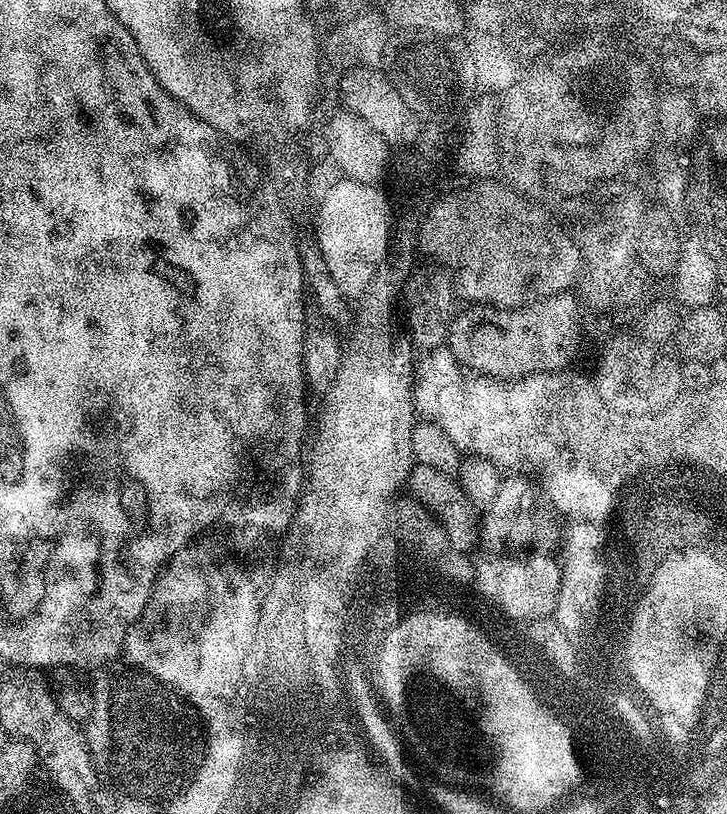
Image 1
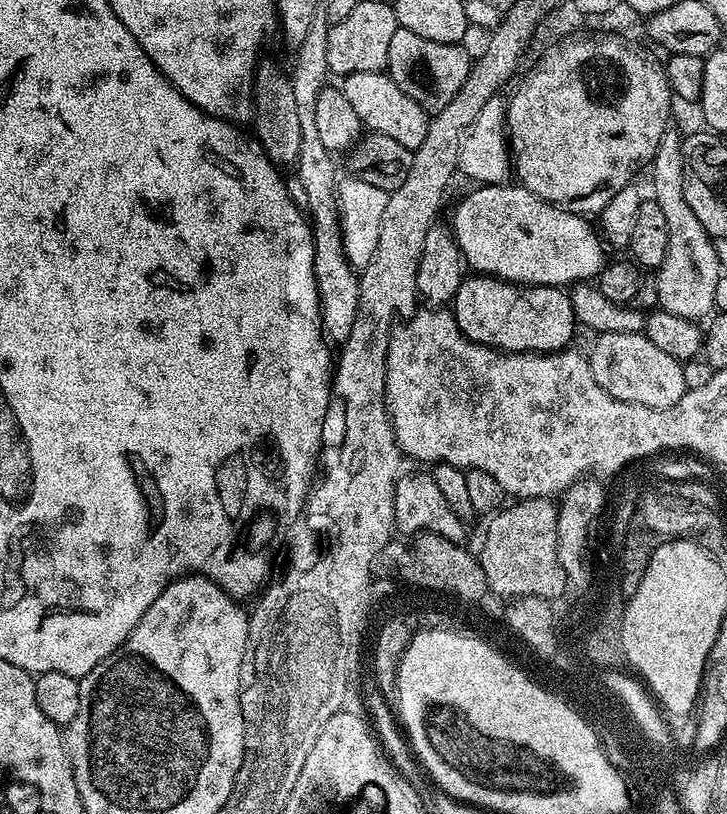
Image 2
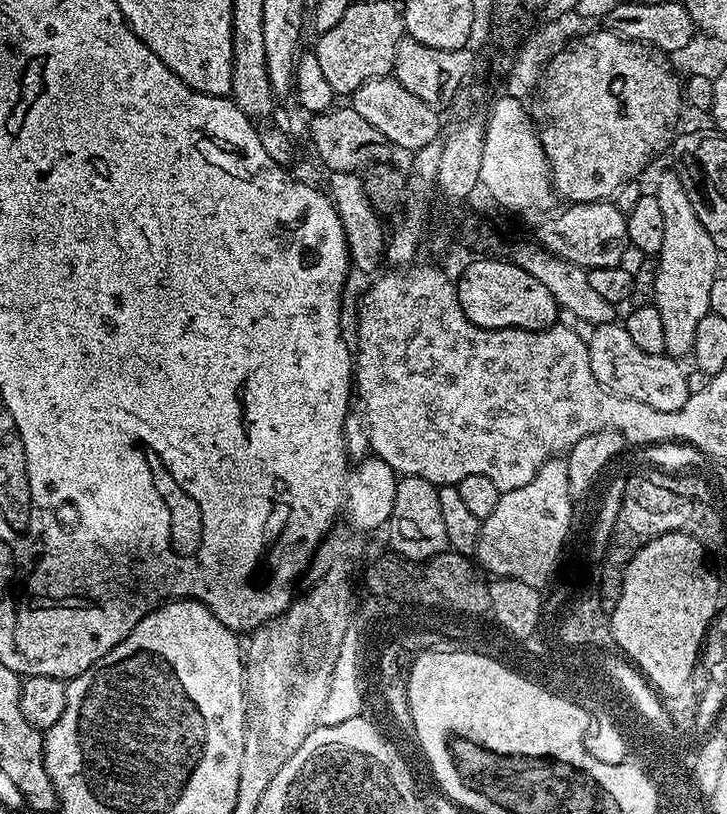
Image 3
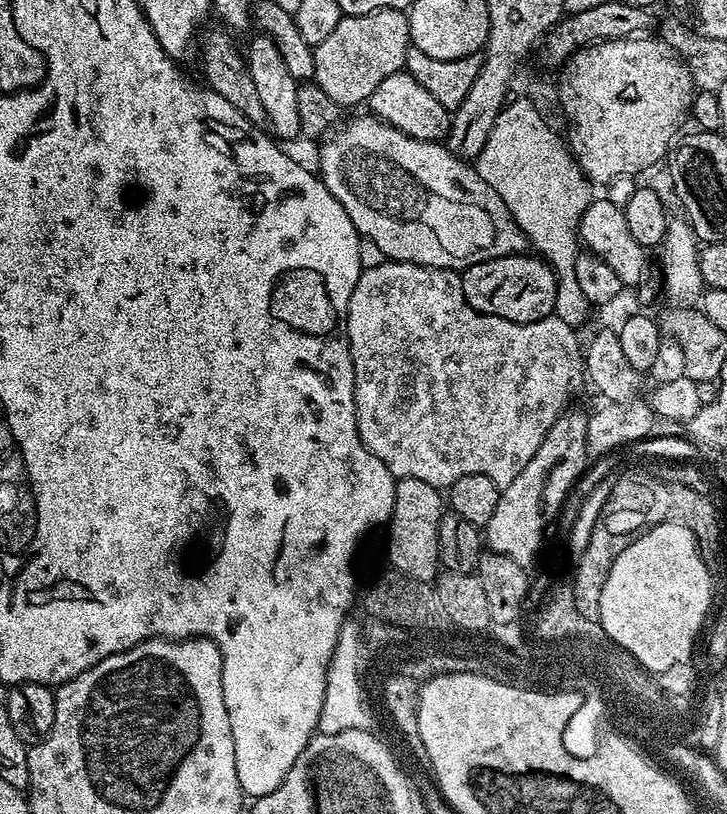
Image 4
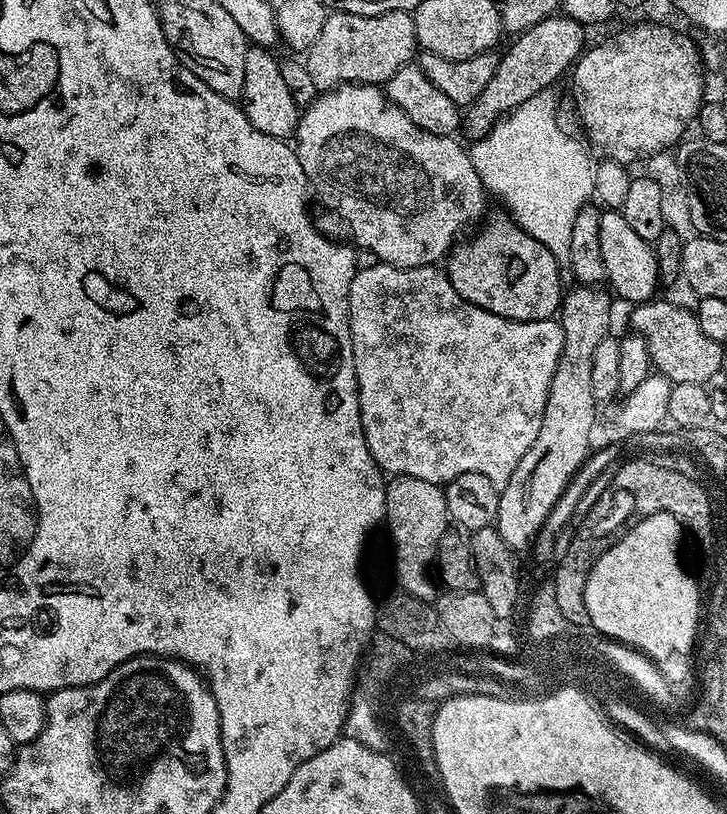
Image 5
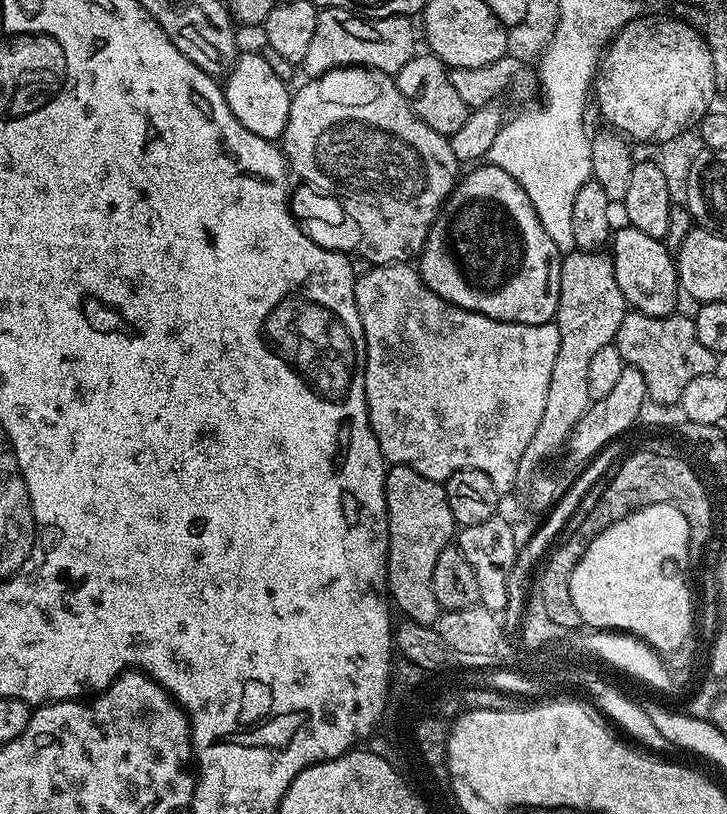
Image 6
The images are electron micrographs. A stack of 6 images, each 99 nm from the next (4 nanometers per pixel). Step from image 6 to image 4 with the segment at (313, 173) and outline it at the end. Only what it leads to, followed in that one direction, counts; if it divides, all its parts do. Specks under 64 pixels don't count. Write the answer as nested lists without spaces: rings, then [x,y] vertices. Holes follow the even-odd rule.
[[[363,115],[345,119],[319,145],[318,175],[326,190],[342,202],[342,210],[350,214],[350,222],[354,222],[361,237],[374,242],[384,257],[418,266],[463,270],[478,262],[490,262],[490,258],[529,251],[526,234],[513,222],[506,202],[498,198],[498,190],[486,183],[469,161],[461,160],[443,143],[410,138],[376,116]]]

